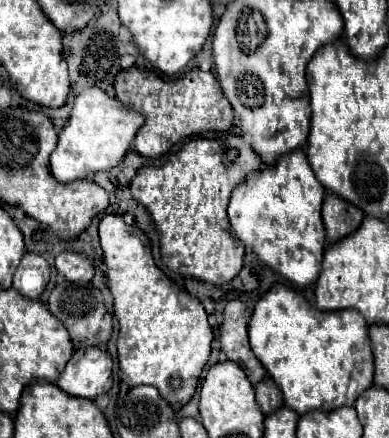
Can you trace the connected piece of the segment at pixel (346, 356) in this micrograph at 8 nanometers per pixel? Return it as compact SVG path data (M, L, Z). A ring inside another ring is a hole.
M275 284L255 304L249 322L249 342L255 356L279 384L285 404L297 414L351 406L373 384L373 348L363 316L355 310L317 312L299 290L287 284ZM351 374L353 396L347 396Z

